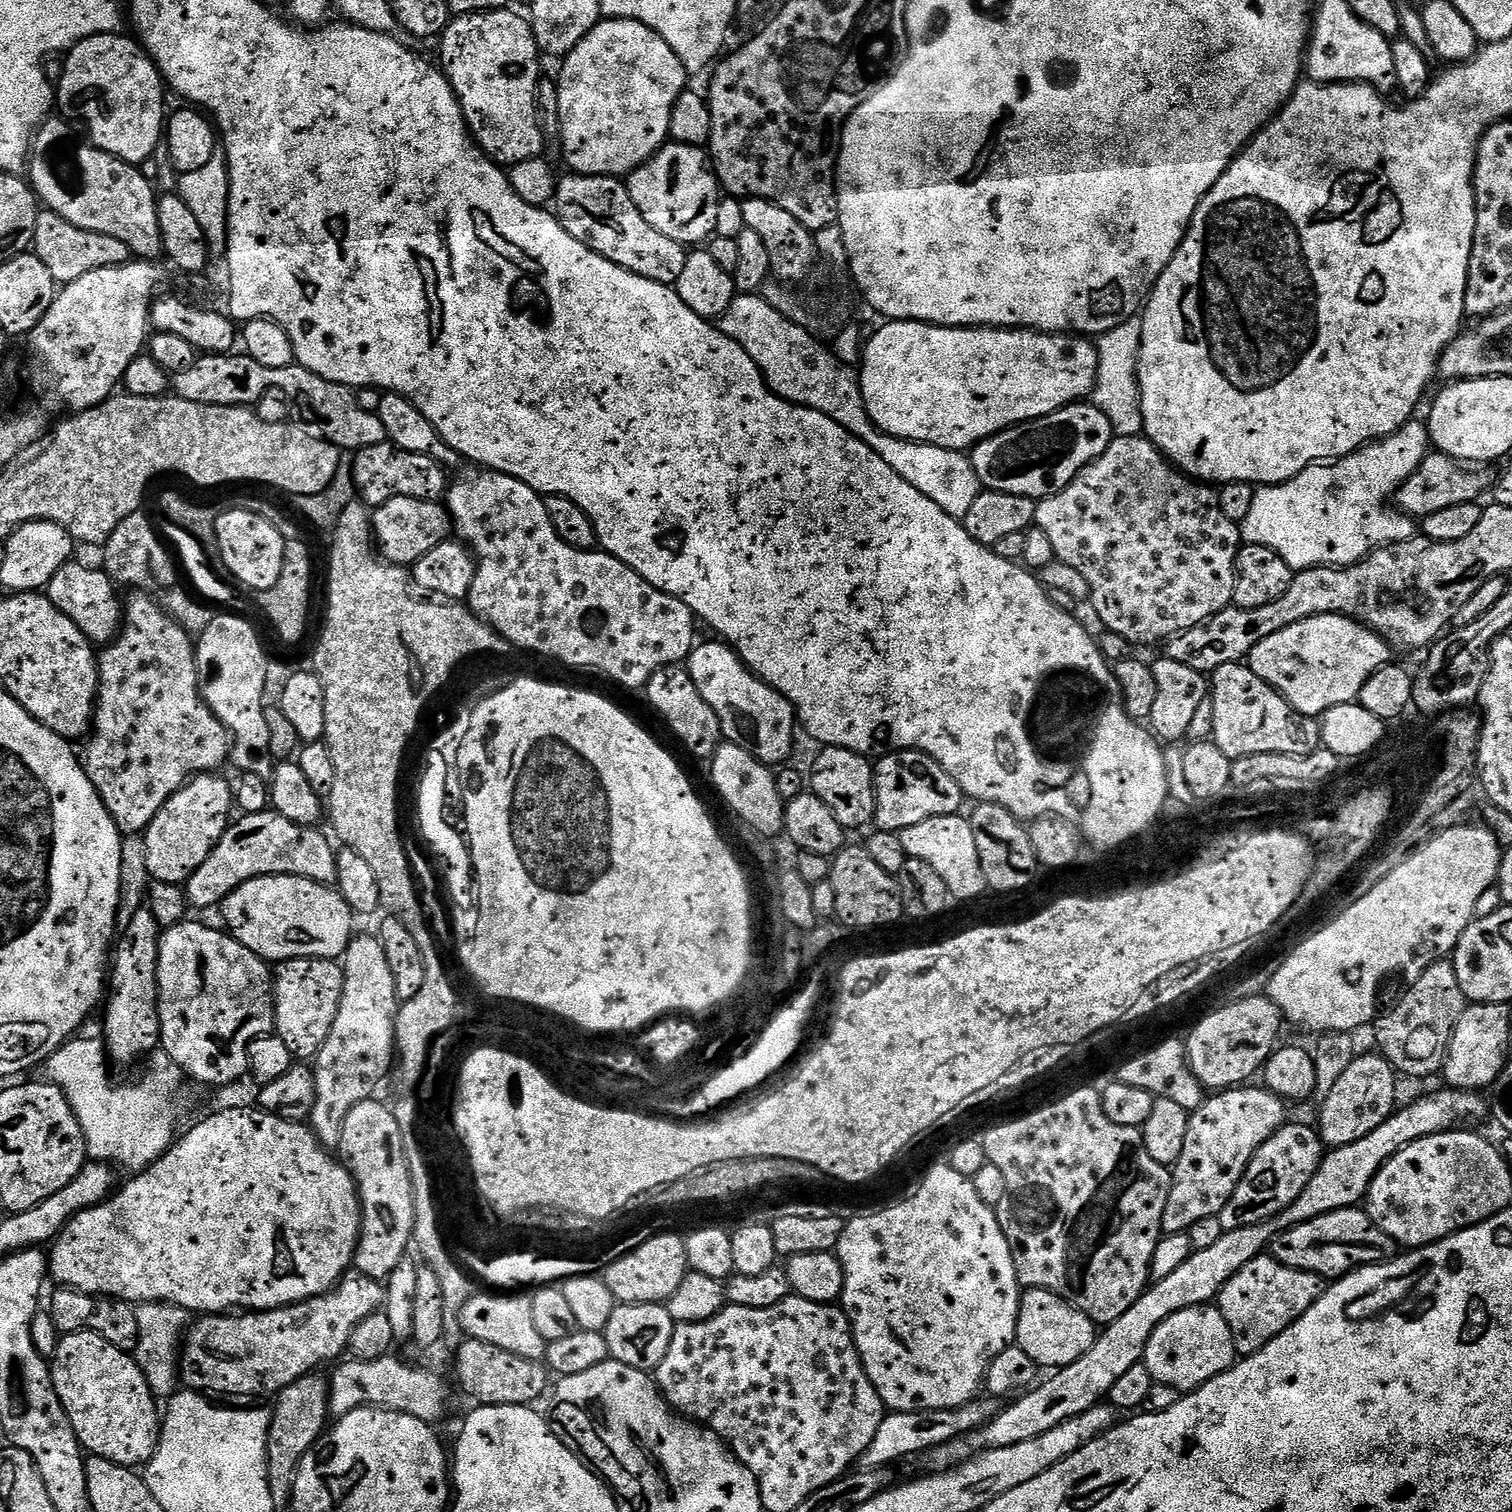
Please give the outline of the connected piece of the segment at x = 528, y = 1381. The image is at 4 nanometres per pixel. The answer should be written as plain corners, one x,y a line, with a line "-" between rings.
465,1339
460,1347
455,1349
454,1356
456,1356
456,1380
464,1387
466,1395
476,1399
477,1405
532,1406
537,1403
535,1400
544,1391
545,1393
549,1391
550,1372
541,1361
518,1358
518,1354
510,1354
510,1350
502,1350
502,1346
490,1346
490,1342

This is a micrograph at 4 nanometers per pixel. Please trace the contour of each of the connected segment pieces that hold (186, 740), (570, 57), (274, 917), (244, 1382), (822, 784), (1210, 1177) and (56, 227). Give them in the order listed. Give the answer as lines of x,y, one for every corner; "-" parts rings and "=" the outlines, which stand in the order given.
133,591
131,595
122,608
120,635
98,656
100,686
94,701
94,727
88,749
82,752
82,763
121,834
139,837
167,800
191,778
215,773
229,763
232,738
200,694
193,637
149,593
=
611,18
601,19
599,24
570,50
567,56
563,57
560,68
560,78
558,77
558,109
561,110
561,136
559,138
559,147
564,147
564,156
568,159
568,164
573,173
581,176
615,176
624,178
631,174
635,168
640,168
649,160
659,148
664,147
669,139
670,114
674,114
674,102
678,102
680,95
689,87
690,77
686,66
682,66
682,61
678,59
678,54
662,42
662,38
650,26
646,26
637,20
614,20
=
259,876
224,899
223,927
254,954
269,962
294,958
336,960
352,941
354,913
335,887
297,876
=
349,1270
331,1292
323,1292
320,1296
292,1304
288,1308
275,1308
269,1312
248,1310
243,1314
201,1315
197,1319
200,1321
197,1324
195,1321
187,1329
186,1339
182,1344
179,1379
189,1389
201,1394
217,1392
220,1396
275,1397
282,1390
286,1390
286,1386
298,1382
298,1378
313,1375
331,1360
339,1361
348,1352
350,1334
354,1334
354,1326
358,1326
362,1318
368,1318
370,1314
381,1311
385,1303
386,1288
381,1281
=
824,746
819,751
812,764
812,776
810,772
812,795
822,798
822,802
830,806
834,818
838,818
844,829
852,830
871,825
876,815
876,774
873,761
845,748
=
1237,1086
1209,1095
1188,1117
1186,1146
1171,1169
1172,1189
1162,1214
1165,1233
1187,1232
1202,1218
1219,1216
1254,1154
1286,1122
1285,1101
1263,1086
=
41,210
38,214
38,226
34,226
32,248
34,255
42,258
42,262
50,269
50,274
54,274
56,283
60,286
74,282
74,278
82,278
82,274
90,274
90,270
127,264
130,260
126,242
118,242
118,238
110,238
110,234
82,230
66,218
60,217
58,213
49,210

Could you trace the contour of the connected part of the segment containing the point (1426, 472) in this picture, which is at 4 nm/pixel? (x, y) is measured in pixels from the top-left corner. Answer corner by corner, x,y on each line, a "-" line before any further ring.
1435,450
1429,451
1427,458
1422,462
1422,466
1418,466
1418,470
1414,470
1414,474
1410,474
1410,478
1406,478
1406,482
1394,497
1394,504
1404,515
1413,518
1423,518
1430,514
1438,514
1438,510
1446,510
1450,506
1458,506
1459,504
1471,504
1479,501
1480,495
1484,491
1491,489
1494,484
1493,473
1488,473
1489,469
1484,466
1465,466
1463,463
1457,462
1453,456
1448,456
1444,452

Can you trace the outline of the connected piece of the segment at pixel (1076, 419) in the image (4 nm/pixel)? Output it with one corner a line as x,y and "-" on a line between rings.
1077,402
1054,414
1038,418
1031,424
1017,424
1015,428
994,434
971,449
970,455
980,483
987,491
1018,494
1039,502
1066,490
1075,476
1087,464
1098,459
1113,439
1110,418
1106,418
1106,414
1102,414
1102,410
1095,408
1091,402

